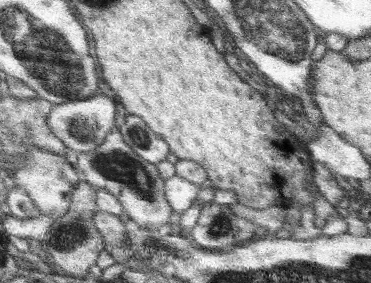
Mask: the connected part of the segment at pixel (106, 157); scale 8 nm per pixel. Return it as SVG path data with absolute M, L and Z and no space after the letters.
M121 132L107 134L104 142L94 150L78 153L77 167L84 172L85 181L93 187L109 190L123 206L124 213L140 227L160 228L168 224L172 210L165 197L165 179L160 176L155 164L140 158L123 141Z

